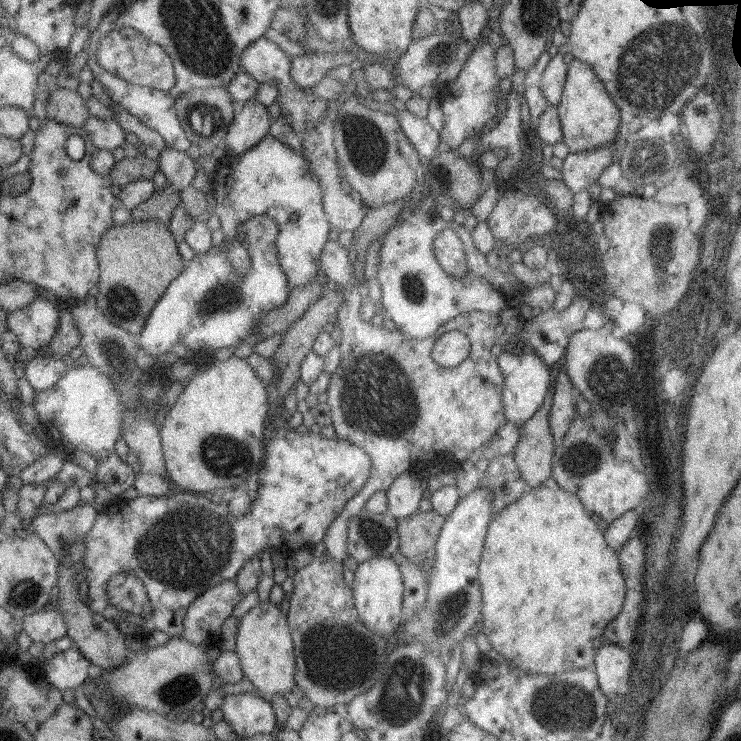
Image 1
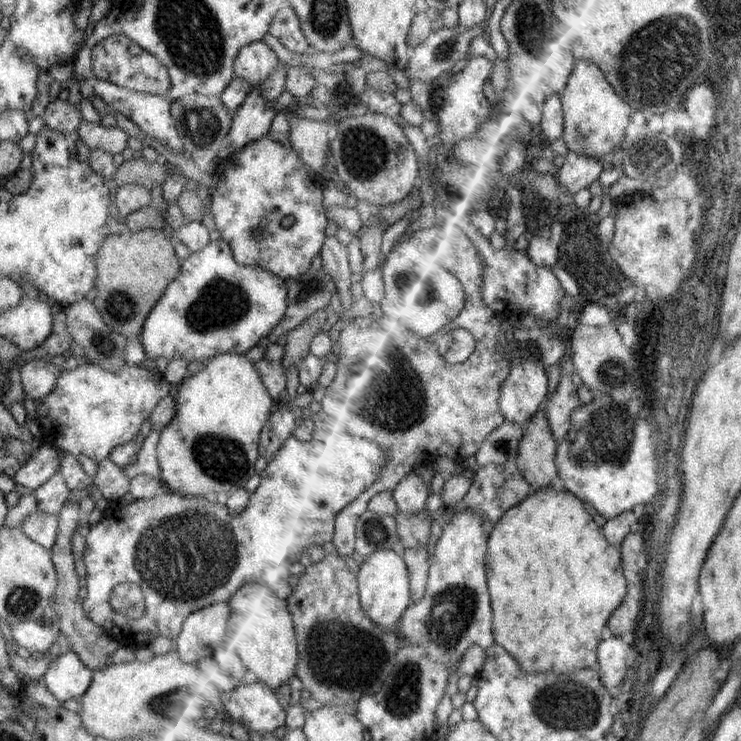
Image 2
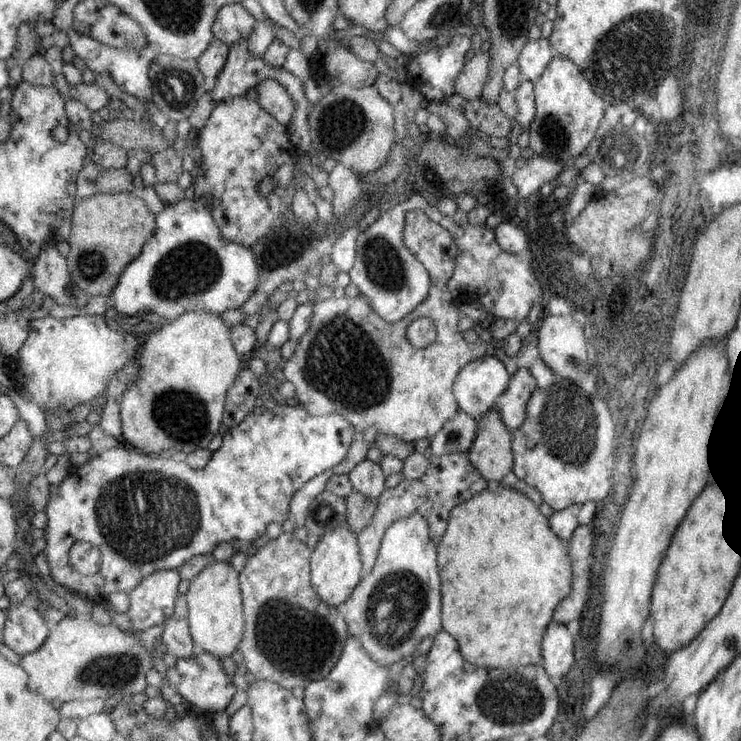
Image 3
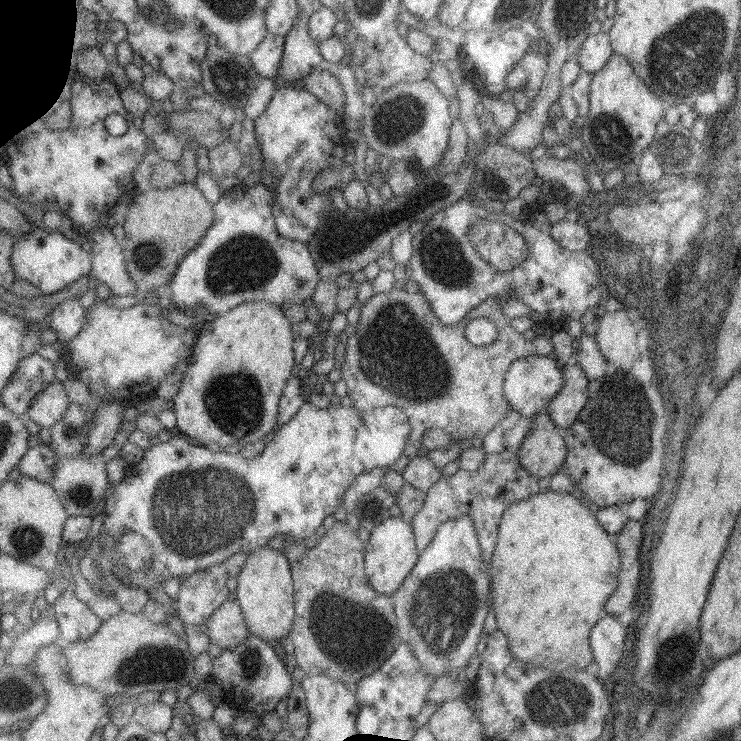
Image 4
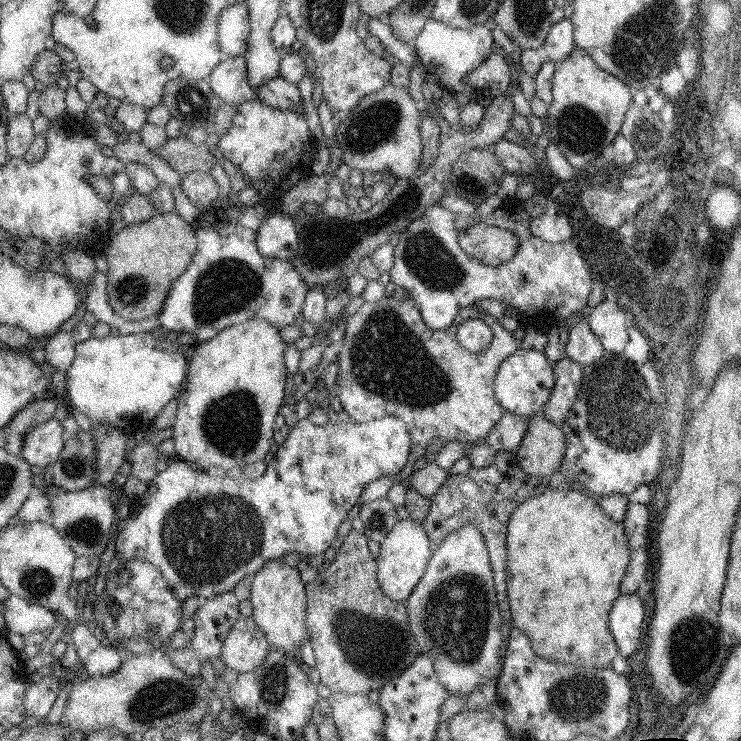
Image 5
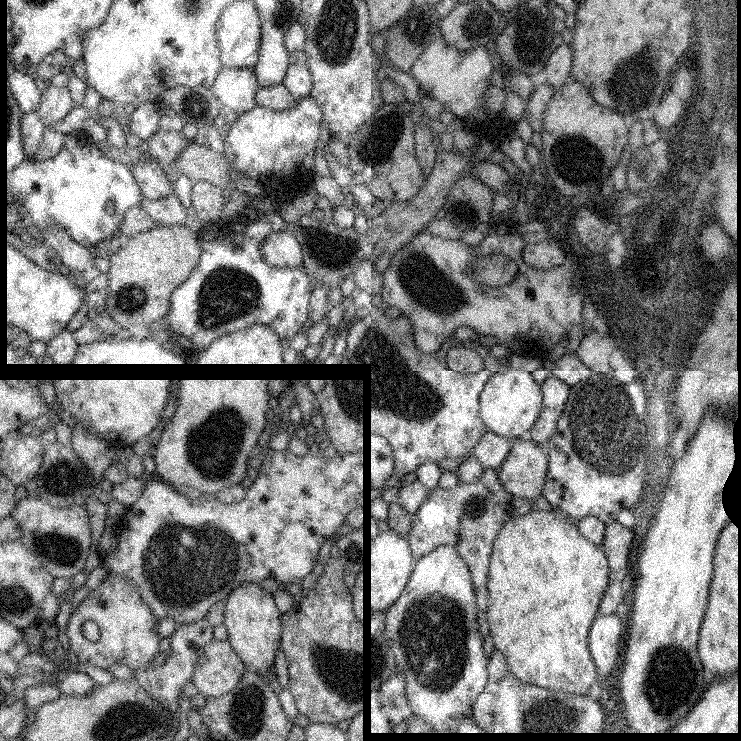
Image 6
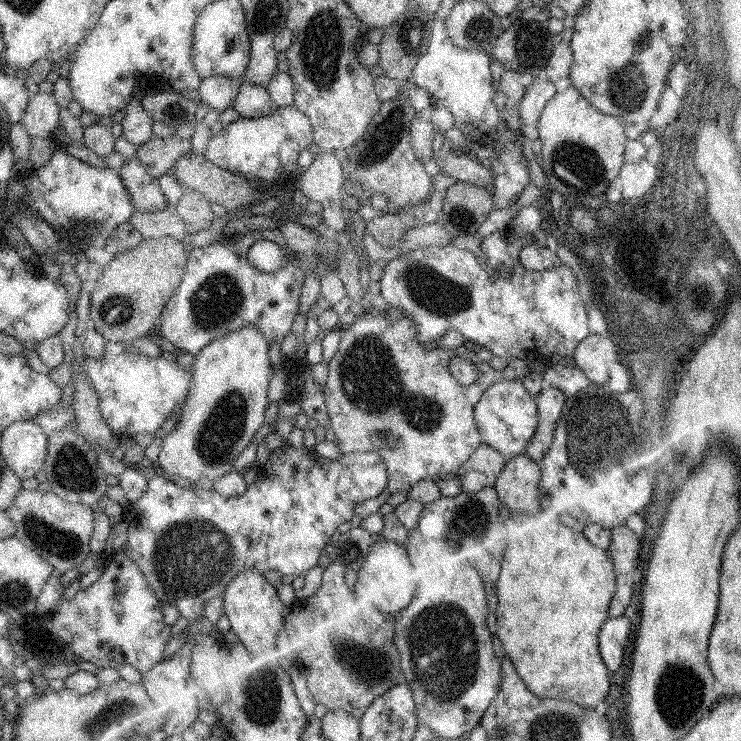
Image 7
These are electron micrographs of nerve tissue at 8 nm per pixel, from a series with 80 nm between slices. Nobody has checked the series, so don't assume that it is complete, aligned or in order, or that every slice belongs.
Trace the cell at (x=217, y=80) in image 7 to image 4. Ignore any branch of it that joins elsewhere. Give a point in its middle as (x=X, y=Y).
(x=266, y=58)

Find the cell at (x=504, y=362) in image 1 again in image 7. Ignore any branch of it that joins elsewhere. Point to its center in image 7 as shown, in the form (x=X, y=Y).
(x=506, y=415)

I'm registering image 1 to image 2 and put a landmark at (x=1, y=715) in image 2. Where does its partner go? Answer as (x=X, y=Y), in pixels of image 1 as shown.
(x=4, y=710)

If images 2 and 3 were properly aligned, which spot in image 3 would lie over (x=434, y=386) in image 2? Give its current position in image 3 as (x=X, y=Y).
(x=393, y=369)

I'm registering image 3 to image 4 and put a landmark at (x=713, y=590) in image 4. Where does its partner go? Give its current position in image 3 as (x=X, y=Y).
(x=662, y=592)

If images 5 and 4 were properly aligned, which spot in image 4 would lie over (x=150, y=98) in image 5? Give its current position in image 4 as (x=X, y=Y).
(x=184, y=68)

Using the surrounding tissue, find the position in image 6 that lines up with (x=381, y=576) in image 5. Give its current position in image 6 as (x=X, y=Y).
(x=357, y=606)

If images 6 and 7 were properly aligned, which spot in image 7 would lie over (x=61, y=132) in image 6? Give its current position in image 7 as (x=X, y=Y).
(x=48, y=142)

